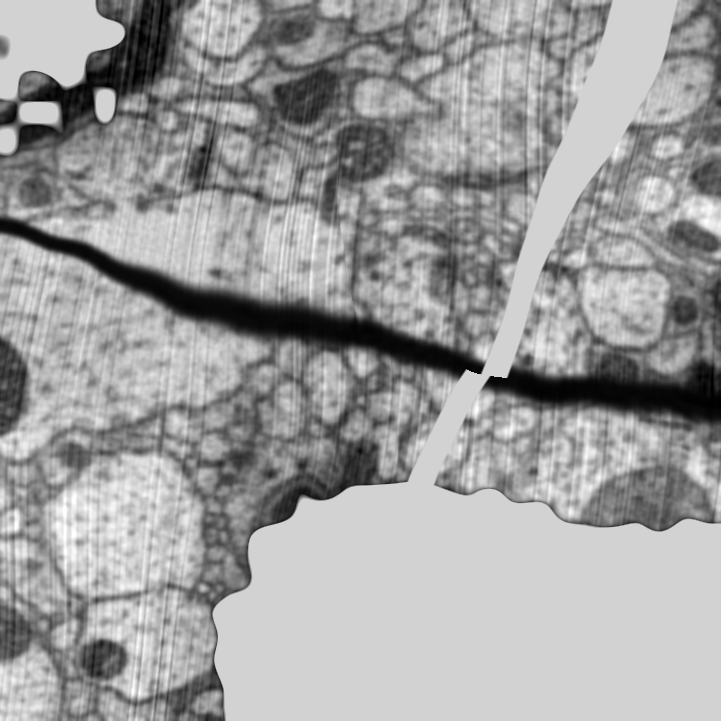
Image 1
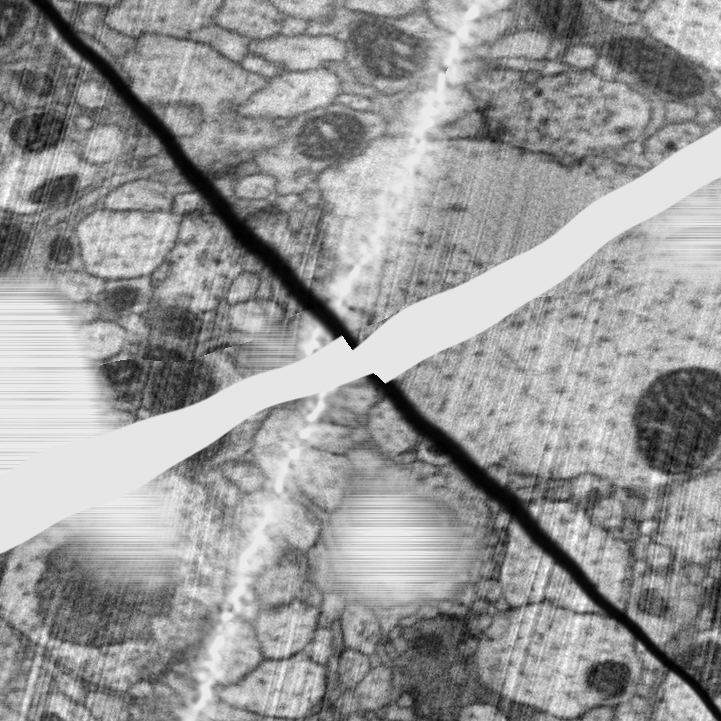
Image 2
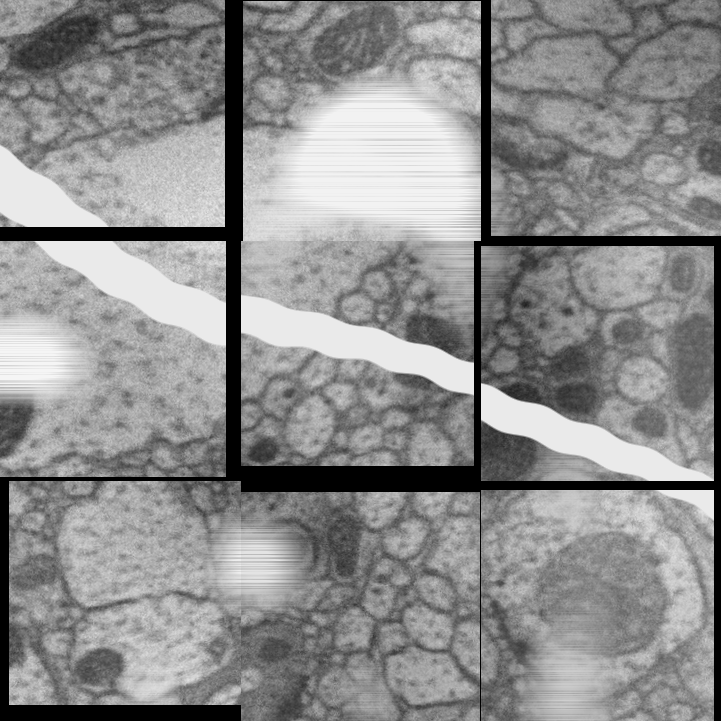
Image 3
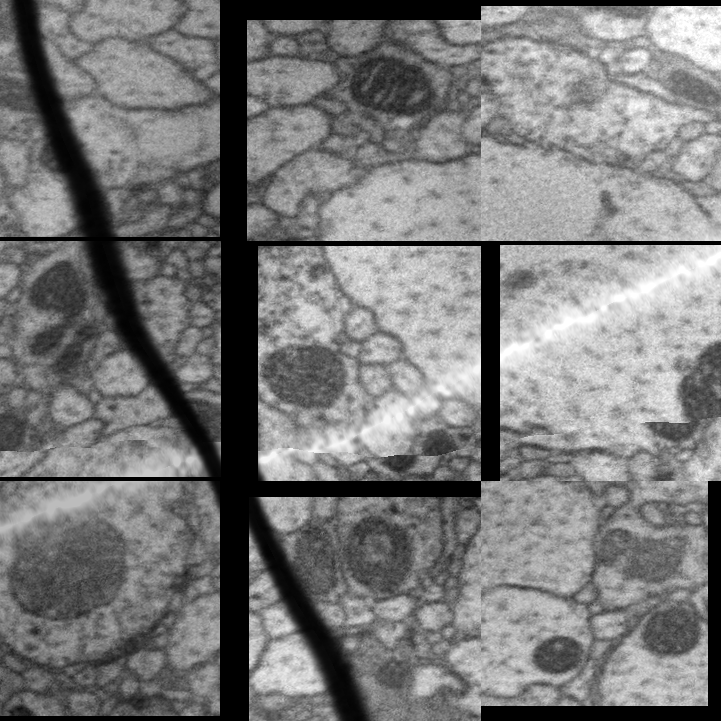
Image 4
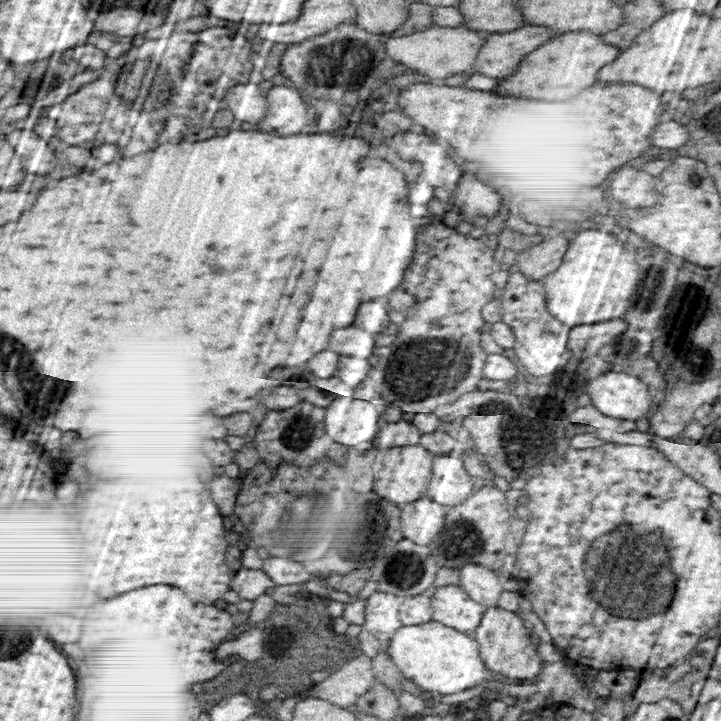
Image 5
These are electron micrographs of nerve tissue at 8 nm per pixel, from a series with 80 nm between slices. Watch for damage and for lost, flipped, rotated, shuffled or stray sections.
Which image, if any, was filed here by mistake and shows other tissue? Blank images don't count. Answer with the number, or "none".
none

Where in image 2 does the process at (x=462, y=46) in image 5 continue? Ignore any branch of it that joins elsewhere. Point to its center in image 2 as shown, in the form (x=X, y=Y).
(x=296, y=53)

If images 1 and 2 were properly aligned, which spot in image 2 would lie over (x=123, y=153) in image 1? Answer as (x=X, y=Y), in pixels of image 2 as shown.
(x=575, y=110)

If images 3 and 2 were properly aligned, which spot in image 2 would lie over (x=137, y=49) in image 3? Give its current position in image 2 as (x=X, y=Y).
(x=579, y=76)

